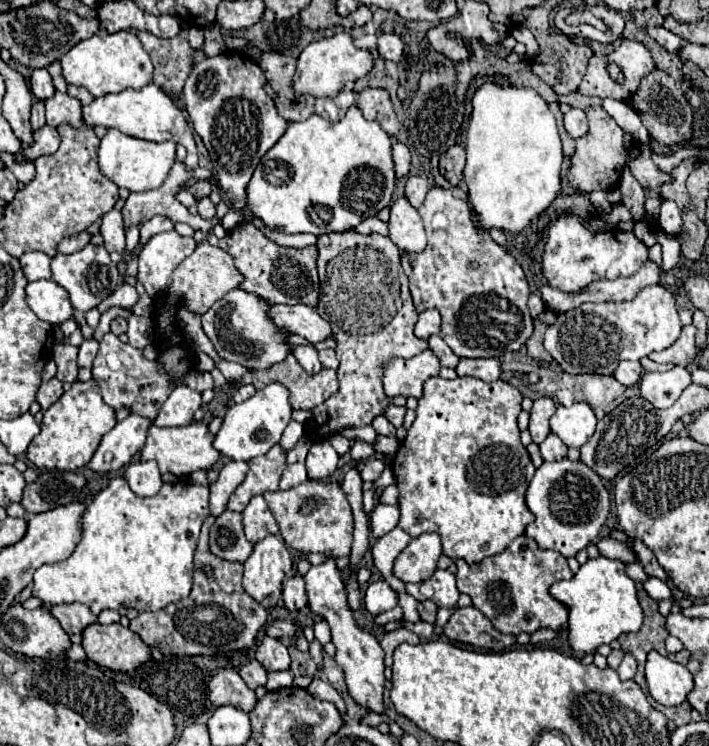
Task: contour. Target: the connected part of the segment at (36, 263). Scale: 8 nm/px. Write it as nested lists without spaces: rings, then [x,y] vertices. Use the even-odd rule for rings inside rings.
[[[26,252],[22,258],[18,258],[22,264],[24,278],[28,282],[32,280],[42,280],[42,278],[52,278],[50,272],[50,258],[42,252]]]

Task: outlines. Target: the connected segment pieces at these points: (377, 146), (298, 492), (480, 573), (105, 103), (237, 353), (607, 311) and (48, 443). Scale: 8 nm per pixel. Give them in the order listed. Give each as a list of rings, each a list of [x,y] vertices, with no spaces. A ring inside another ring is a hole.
[[[350,106],[340,122],[328,122],[318,114],[306,120],[290,122],[284,136],[262,156],[256,166],[250,186],[246,188],[246,210],[258,216],[268,230],[278,230],[284,234],[330,234],[346,232],[360,224],[368,216],[376,216],[392,200],[396,186],[392,144],[390,136],[378,126],[378,122],[368,122],[356,106]]]
[[[306,480],[294,490],[278,490],[262,494],[274,514],[280,534],[288,546],[300,552],[322,552],[332,558],[342,558],[350,554],[352,546],[352,510],[338,482],[318,482]]]
[[[518,536],[504,552],[484,558],[480,564],[468,566],[464,560],[456,560],[458,590],[472,598],[472,604],[492,620],[494,628],[504,634],[536,632],[538,628],[560,630],[568,622],[568,610],[554,600],[548,588],[562,580],[572,578],[568,562],[554,550],[540,550],[528,536]]]
[[[154,82],[146,84],[142,90],[122,90],[118,94],[106,94],[106,96],[94,98],[92,104],[82,106],[82,118],[92,128],[106,126],[106,128],[116,128],[128,136],[142,138],[142,140],[152,140],[152,142],[172,140],[176,144],[182,144],[188,150],[186,164],[190,168],[198,166],[194,136],[192,136],[192,130],[188,128],[184,112],[178,110],[176,104],[172,102],[172,98],[168,94],[164,94]]]
[[[234,288],[224,298],[214,302],[206,314],[202,314],[202,328],[224,360],[238,362],[248,370],[264,370],[276,362],[282,362],[290,352],[288,332],[280,330],[266,316],[266,310],[268,306],[264,300],[246,290]]]
[[[656,284],[642,288],[630,302],[584,302],[560,314],[544,334],[544,348],[568,374],[612,374],[620,360],[640,360],[652,350],[658,352],[672,346],[680,330],[674,296]]]
[[[76,380],[62,398],[44,412],[40,434],[28,446],[28,460],[40,470],[78,470],[86,466],[96,452],[102,436],[116,426],[116,416],[110,406],[104,404],[98,384],[94,380]]]

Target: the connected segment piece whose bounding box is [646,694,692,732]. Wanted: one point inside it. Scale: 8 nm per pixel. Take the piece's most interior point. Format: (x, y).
(679, 715)

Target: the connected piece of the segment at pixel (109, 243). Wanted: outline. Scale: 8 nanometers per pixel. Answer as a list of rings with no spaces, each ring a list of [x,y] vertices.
[[[110,210],[102,216],[100,234],[104,238],[104,248],[106,250],[118,250],[120,254],[124,252],[126,236],[124,236],[124,220],[122,220],[120,210]]]

